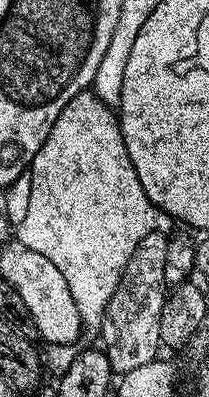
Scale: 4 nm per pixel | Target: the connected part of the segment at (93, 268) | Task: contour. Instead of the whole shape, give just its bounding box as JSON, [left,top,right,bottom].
[17,90,164,334]

